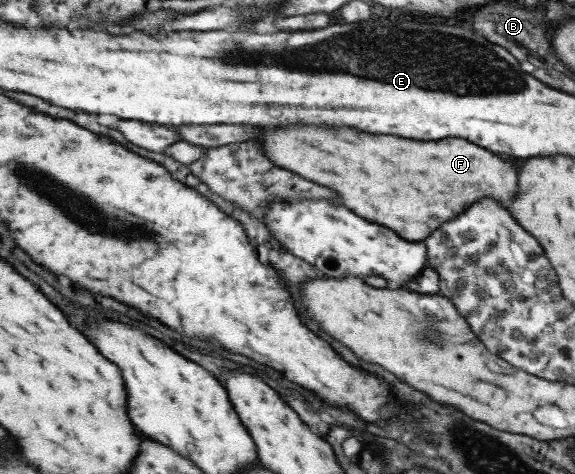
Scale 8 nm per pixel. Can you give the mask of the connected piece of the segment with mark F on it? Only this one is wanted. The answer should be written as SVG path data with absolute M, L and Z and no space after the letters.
M290 125L278 129L264 129L258 137L260 147L266 151L278 168L288 169L304 179L332 187L342 197L344 205L358 211L370 223L382 223L398 231L404 239L422 241L442 227L452 215L456 217L468 203L482 197L496 197L506 209L506 201L516 193L516 171L510 163L504 163L498 155L478 147L466 139L444 139L444 141L416 141L396 135L372 135L354 127L318 127L318 125Z

